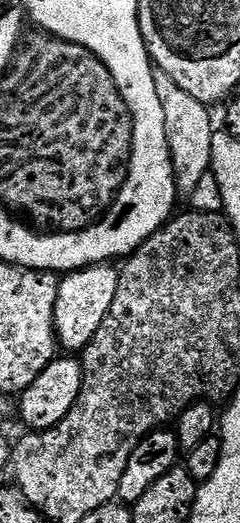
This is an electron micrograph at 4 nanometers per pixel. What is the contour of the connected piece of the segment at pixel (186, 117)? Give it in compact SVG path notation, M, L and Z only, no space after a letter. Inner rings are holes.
M154 71L155 90L159 94L159 102L163 106L163 118L167 126L167 142L171 150L173 177L177 179L177 190L182 197L192 197L195 186L199 186L199 178L210 175L211 146L215 135L213 120L209 117L210 109L203 102L191 98L187 90L175 86L167 74Z

